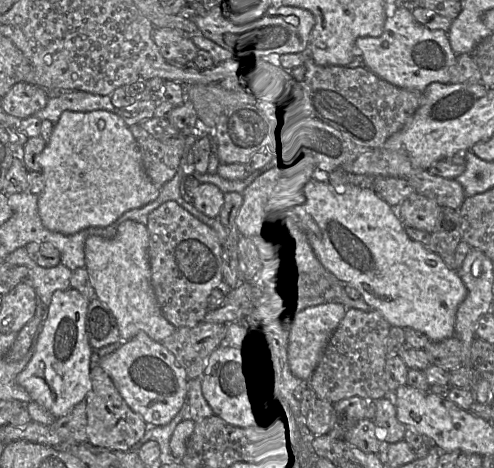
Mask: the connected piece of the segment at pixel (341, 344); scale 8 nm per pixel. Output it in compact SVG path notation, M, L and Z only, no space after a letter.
M350 308L331 335L320 361L309 379L316 396L331 404L351 397L376 401L388 396L385 381L387 338L391 325L377 311Z

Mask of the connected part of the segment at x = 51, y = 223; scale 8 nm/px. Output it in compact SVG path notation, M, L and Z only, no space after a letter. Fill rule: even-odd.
M107 110L63 111L39 155L39 163L45 180L44 190L38 195L41 221L47 229L64 235L73 235L90 227L107 227L129 210L155 200L160 190L144 170L139 146L129 126L115 112Z

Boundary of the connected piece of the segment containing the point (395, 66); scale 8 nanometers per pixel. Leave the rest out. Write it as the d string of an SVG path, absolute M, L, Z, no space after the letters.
M397 8L390 12L385 19L383 33L379 37L359 37L355 41L355 46L368 70L394 86L421 93L431 83L450 83L449 70L457 57L450 46L448 33L424 27L416 22L412 11L404 8Z

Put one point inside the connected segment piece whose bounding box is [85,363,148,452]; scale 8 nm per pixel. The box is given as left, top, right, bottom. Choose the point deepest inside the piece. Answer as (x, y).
(111, 424)

